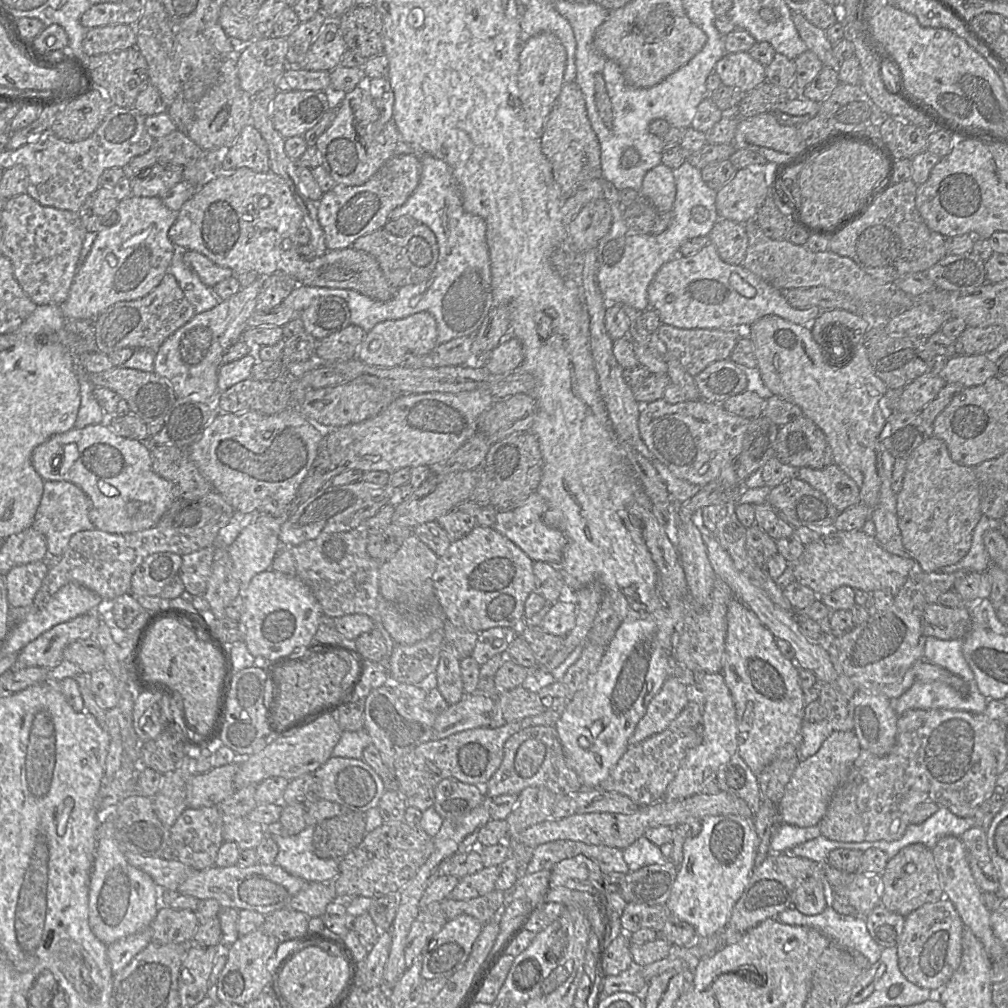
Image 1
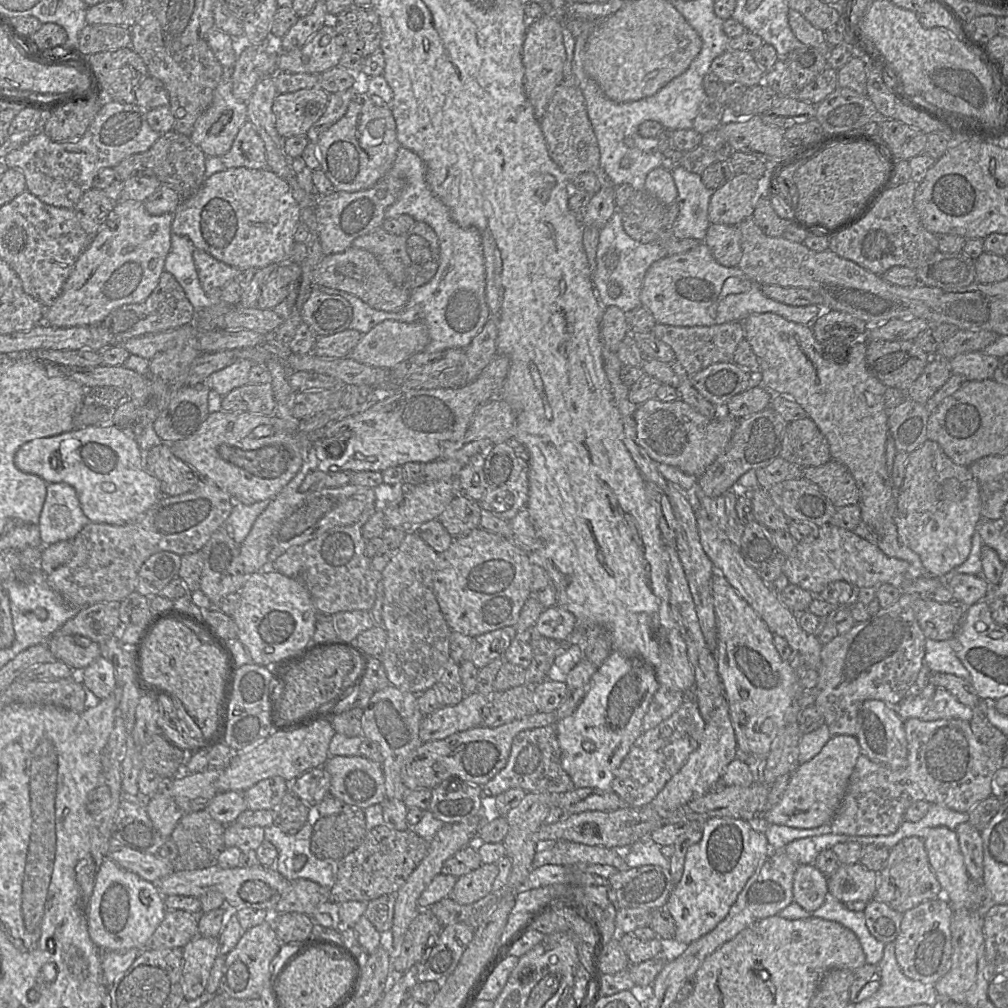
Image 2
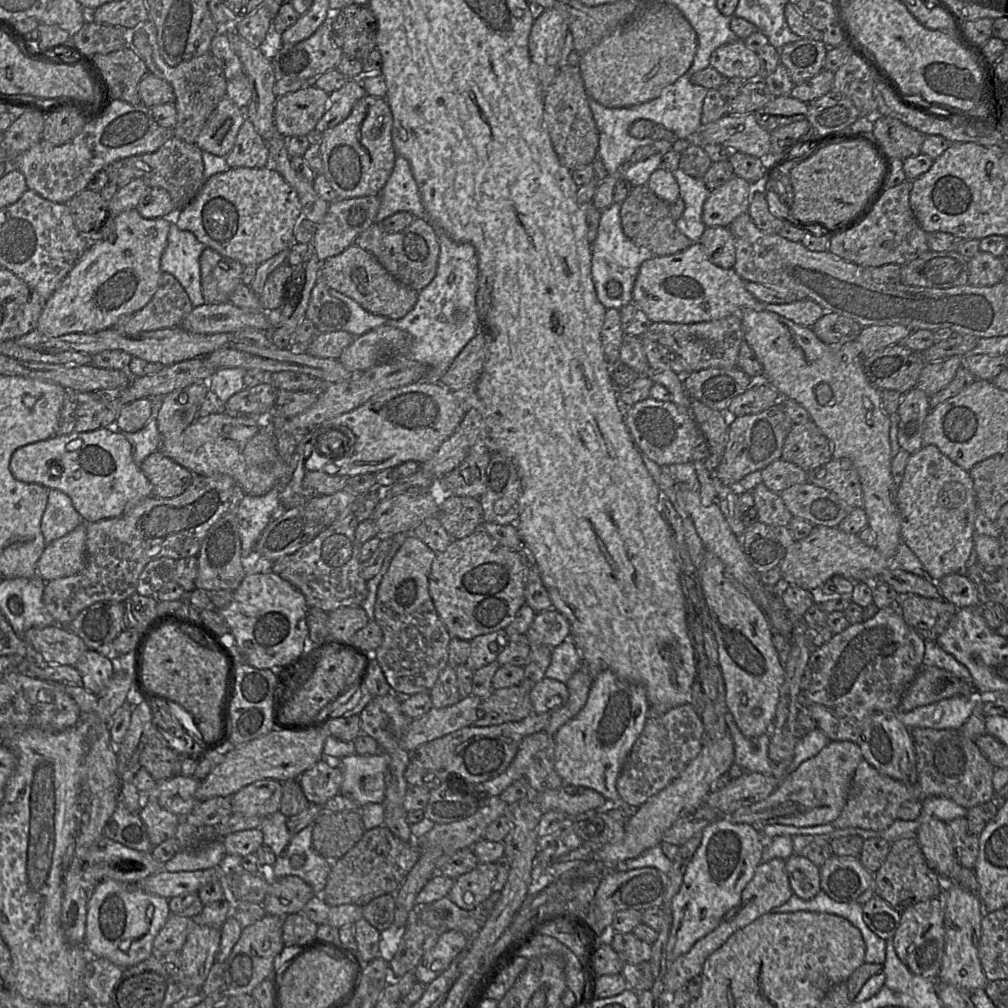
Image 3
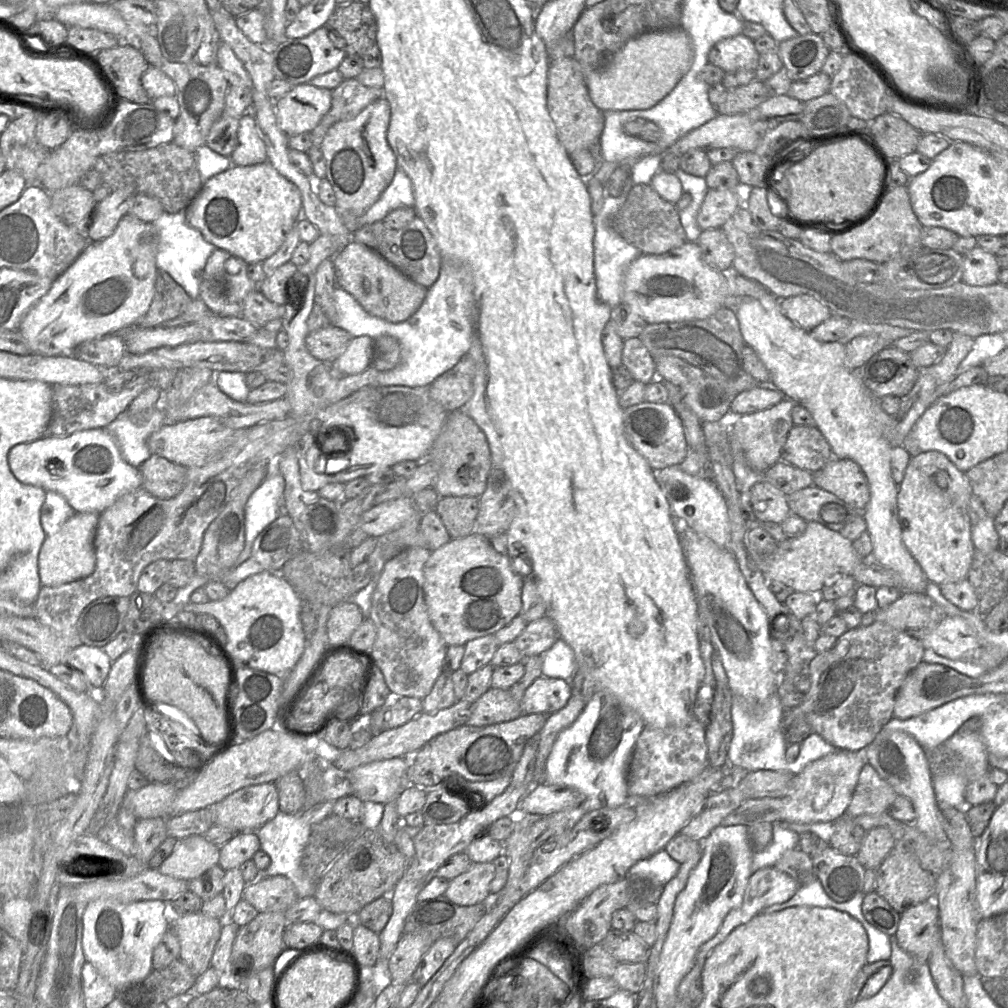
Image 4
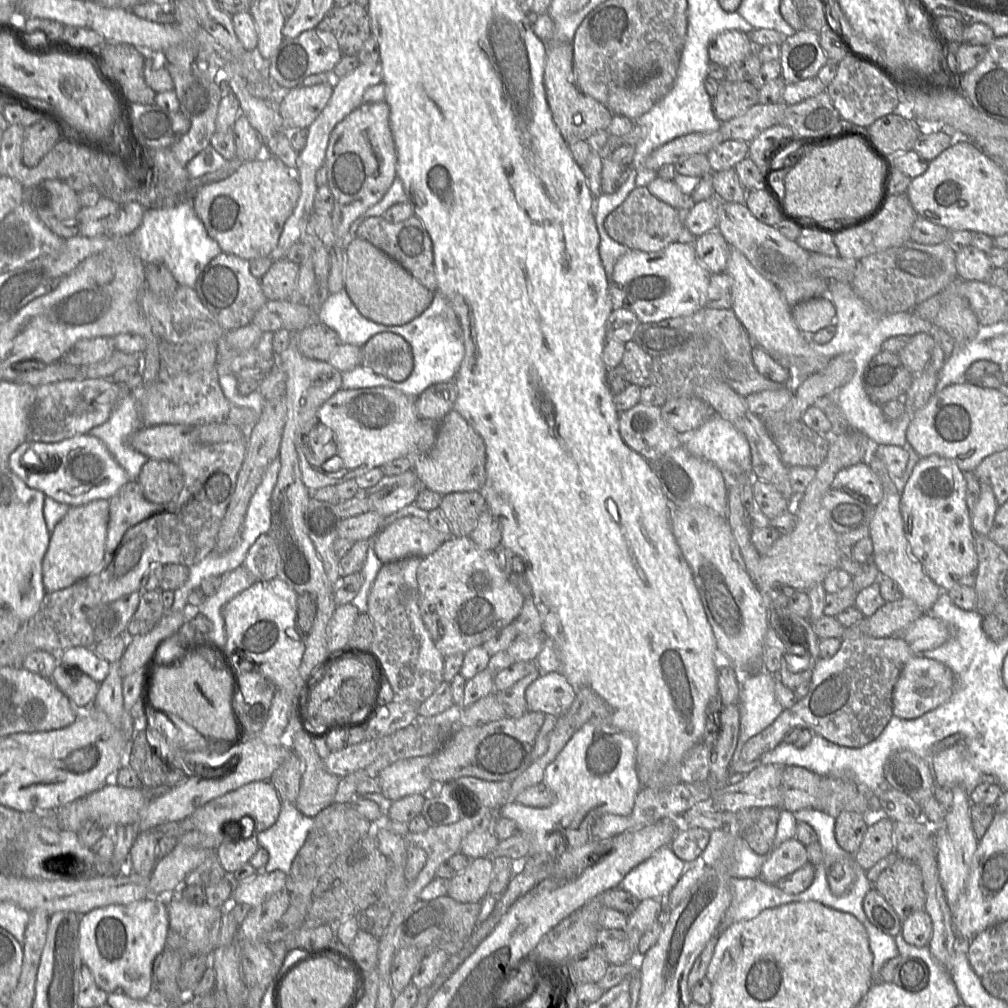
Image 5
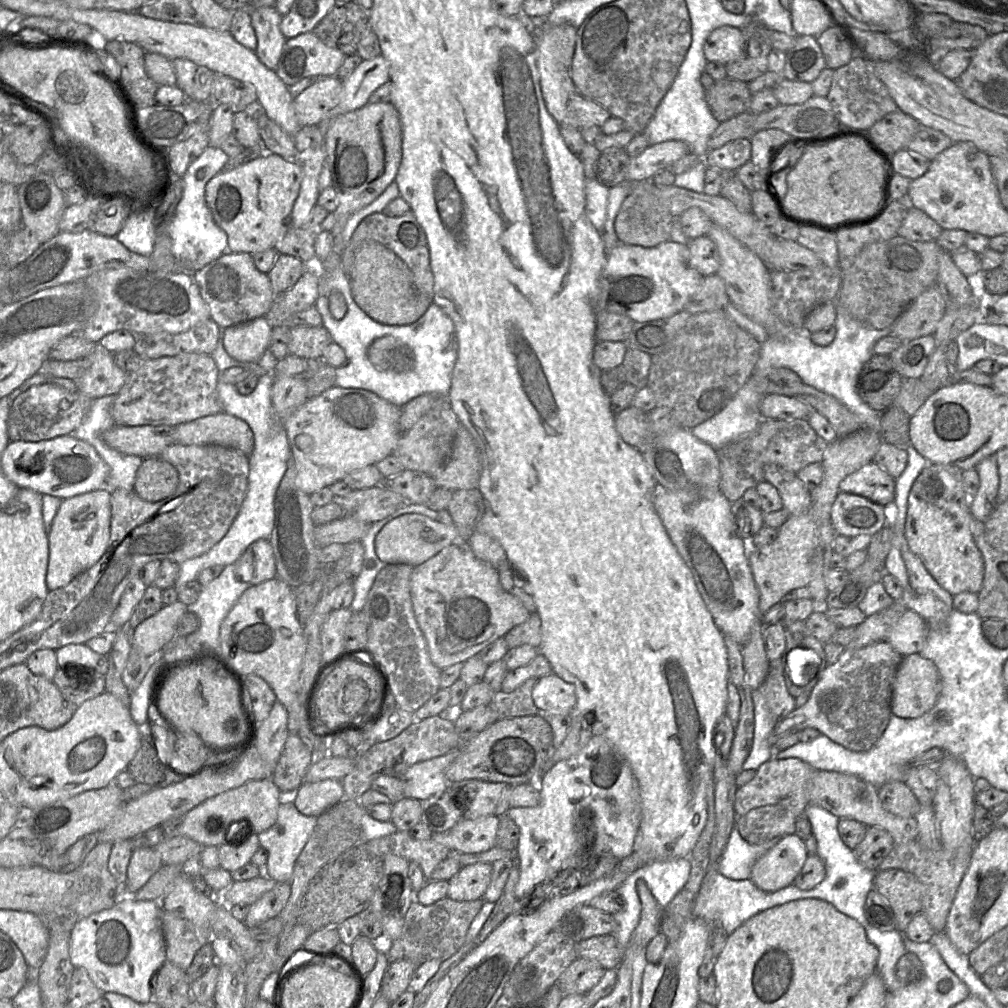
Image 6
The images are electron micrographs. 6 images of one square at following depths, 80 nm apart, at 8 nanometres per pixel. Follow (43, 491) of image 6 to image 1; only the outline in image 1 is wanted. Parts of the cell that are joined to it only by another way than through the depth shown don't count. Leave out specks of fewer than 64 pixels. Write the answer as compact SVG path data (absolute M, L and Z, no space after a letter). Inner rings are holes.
M104 422L82 429L72 428L49 438L33 450L31 461L44 481L71 482L89 497L89 518L96 529L112 534L128 534L155 526L176 499L175 486L153 470L151 446L116 434Z

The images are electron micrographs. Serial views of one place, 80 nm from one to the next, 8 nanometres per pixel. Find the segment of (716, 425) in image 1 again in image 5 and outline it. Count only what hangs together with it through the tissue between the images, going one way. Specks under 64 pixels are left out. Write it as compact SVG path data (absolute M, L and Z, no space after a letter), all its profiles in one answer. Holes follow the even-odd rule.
M638 403L619 416L619 430L624 442L648 462L683 446L680 434L662 418L659 406Z

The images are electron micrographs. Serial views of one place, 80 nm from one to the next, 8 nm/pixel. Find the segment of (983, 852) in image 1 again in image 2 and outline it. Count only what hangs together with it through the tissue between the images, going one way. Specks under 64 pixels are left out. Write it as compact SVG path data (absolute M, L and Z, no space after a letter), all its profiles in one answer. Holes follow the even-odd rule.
M969 822L959 824L957 833L965 868L971 880L983 880L983 840L981 832Z

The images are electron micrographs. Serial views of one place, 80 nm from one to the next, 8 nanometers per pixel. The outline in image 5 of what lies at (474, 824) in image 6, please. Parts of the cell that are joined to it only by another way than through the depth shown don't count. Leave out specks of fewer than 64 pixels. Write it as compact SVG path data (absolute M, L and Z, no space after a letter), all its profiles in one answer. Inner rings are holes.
M496 817L487 822L481 822L462 841L460 853L468 859L490 857L492 851L499 844L495 835Z

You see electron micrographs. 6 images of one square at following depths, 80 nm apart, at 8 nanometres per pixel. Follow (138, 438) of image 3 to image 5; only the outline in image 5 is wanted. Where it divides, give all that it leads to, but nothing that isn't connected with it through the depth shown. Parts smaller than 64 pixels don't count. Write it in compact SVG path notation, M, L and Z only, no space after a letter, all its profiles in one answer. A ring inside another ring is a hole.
M130 394L119 401L106 422L92 428L87 434L98 438L124 469L128 480L135 481L148 457L134 450L129 439L143 427L137 401Z

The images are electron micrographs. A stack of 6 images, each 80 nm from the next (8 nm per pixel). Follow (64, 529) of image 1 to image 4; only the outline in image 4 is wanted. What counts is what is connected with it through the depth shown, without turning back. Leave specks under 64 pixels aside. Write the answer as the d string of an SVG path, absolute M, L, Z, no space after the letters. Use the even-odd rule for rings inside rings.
M46 491L46 498L40 514L41 527L46 536L58 532L74 514L75 511L62 495L54 491Z

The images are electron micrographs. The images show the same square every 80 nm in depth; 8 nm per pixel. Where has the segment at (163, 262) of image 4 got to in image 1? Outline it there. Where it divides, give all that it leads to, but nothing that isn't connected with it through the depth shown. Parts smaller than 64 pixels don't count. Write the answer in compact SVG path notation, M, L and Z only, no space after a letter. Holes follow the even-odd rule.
M176 248L175 254L171 260L168 272L174 275L180 288L183 290L185 297L193 306L196 313L207 311L219 303L219 298L213 293L212 289L207 287L200 280L199 276L183 261L183 252L187 250L181 250Z

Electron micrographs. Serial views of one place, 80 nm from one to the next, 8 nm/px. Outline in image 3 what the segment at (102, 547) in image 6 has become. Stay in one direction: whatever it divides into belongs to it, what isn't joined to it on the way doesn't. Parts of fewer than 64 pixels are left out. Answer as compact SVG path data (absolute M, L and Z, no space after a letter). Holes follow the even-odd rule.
M87 524L47 544L37 563L37 574L45 582L72 576L86 566Z

